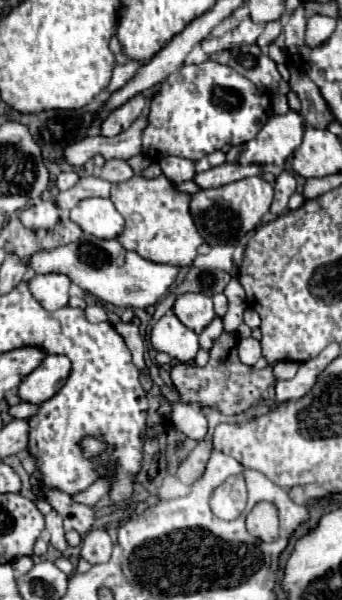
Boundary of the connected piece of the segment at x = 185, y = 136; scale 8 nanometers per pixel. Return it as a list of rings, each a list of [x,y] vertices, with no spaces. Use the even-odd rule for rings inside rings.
[[[214,60],[182,66],[170,74],[160,94],[152,100],[148,126],[142,136],[142,152],[154,162],[166,156],[200,160],[216,150],[246,144],[246,140],[252,140],[262,130],[270,116],[270,94],[258,90],[254,82],[234,68]]]

